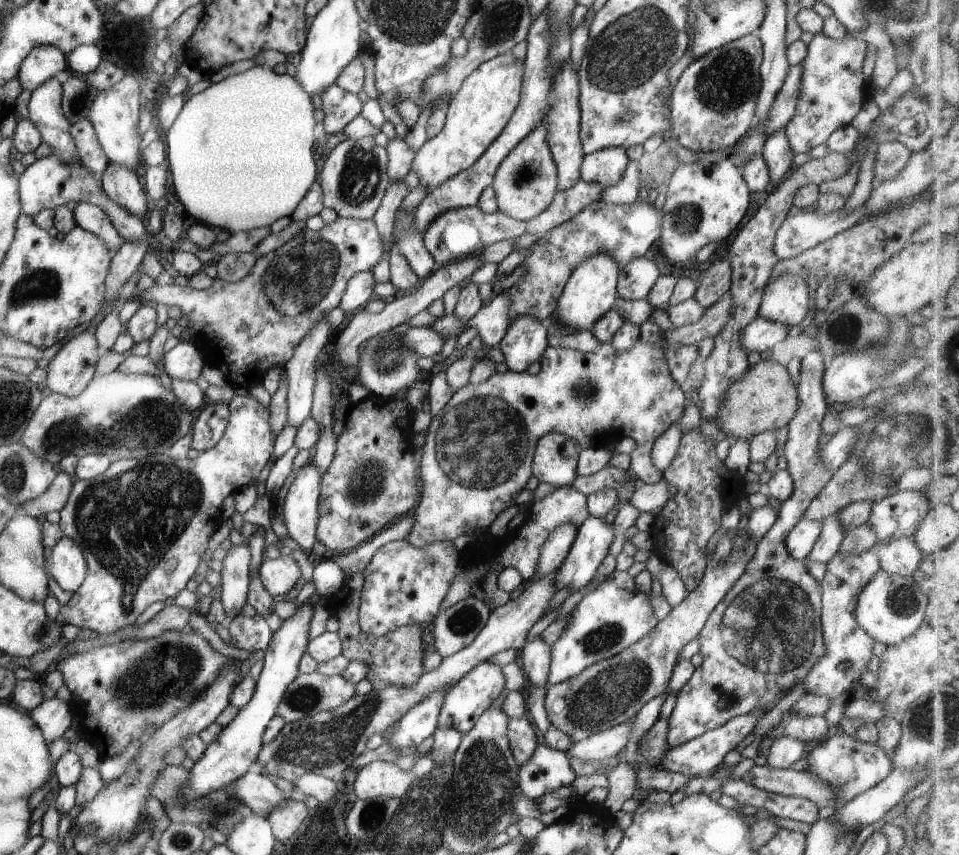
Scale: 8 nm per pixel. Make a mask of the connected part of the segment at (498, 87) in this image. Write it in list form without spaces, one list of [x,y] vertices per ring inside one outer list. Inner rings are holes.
[[[510,51],[487,59],[466,76],[459,90],[448,102],[445,121],[441,130],[414,154],[410,168],[415,171],[419,183],[427,190],[440,185],[446,178],[471,166],[483,151],[495,140],[517,106],[522,83],[522,62]]]

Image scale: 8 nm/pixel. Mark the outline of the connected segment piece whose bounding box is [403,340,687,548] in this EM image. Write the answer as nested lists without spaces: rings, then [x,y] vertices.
[[[635,341],[635,344],[627,350],[615,350],[610,342],[599,343],[592,351],[582,353],[578,350],[566,349],[565,347],[552,347],[547,345],[543,354],[539,357],[540,370],[538,374],[530,375],[523,371],[522,373],[514,373],[507,371],[505,373],[493,373],[487,380],[476,385],[465,385],[458,388],[447,400],[447,403],[435,414],[426,430],[425,440],[422,446],[422,455],[420,459],[420,479],[422,480],[422,489],[419,496],[419,504],[414,510],[410,531],[404,536],[403,540],[407,541],[415,548],[432,543],[433,541],[448,540],[452,541],[460,534],[468,535],[473,538],[478,537],[481,533],[490,530],[496,523],[496,516],[513,505],[511,499],[524,489],[525,482],[532,475],[531,463],[536,440],[545,433],[561,433],[569,438],[575,439],[582,448],[601,448],[609,446],[617,442],[622,437],[628,436],[635,442],[635,448],[628,454],[629,470],[635,474],[635,478],[639,478],[642,483],[651,484],[662,479],[662,472],[655,468],[650,460],[650,452],[655,440],[658,436],[669,428],[670,424],[679,421],[683,414],[684,408],[687,406],[685,395],[680,389],[673,377],[670,375],[670,368],[667,366],[664,352],[661,347],[656,344],[642,343]]]

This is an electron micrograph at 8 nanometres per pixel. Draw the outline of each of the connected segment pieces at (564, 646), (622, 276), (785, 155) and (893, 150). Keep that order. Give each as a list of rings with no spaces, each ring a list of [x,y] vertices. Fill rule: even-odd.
[[[613,571],[596,590],[581,598],[570,612],[570,621],[563,622],[561,636],[550,645],[550,663],[546,685],[563,682],[572,676],[578,675],[590,664],[608,659],[645,636],[657,624],[653,610],[649,604],[649,594],[639,592],[633,585],[633,577],[627,571]]]
[[[644,256],[633,259],[618,270],[616,296],[622,299],[645,299],[659,276],[657,266]]]
[[[784,127],[778,128],[767,136],[762,146],[761,157],[768,168],[770,180],[767,184],[768,190],[779,184],[780,178],[783,178],[783,174],[789,170],[793,156],[794,154],[784,133]]]
[[[900,141],[877,143],[873,163],[872,188],[883,181],[890,181],[905,166],[911,150]]]

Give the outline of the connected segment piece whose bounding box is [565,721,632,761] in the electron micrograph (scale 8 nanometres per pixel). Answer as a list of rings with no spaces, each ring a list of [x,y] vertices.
[[[625,721],[607,730],[599,731],[575,741],[565,754],[582,761],[601,760],[603,757],[615,757],[625,746],[627,738],[632,731],[632,722]]]

